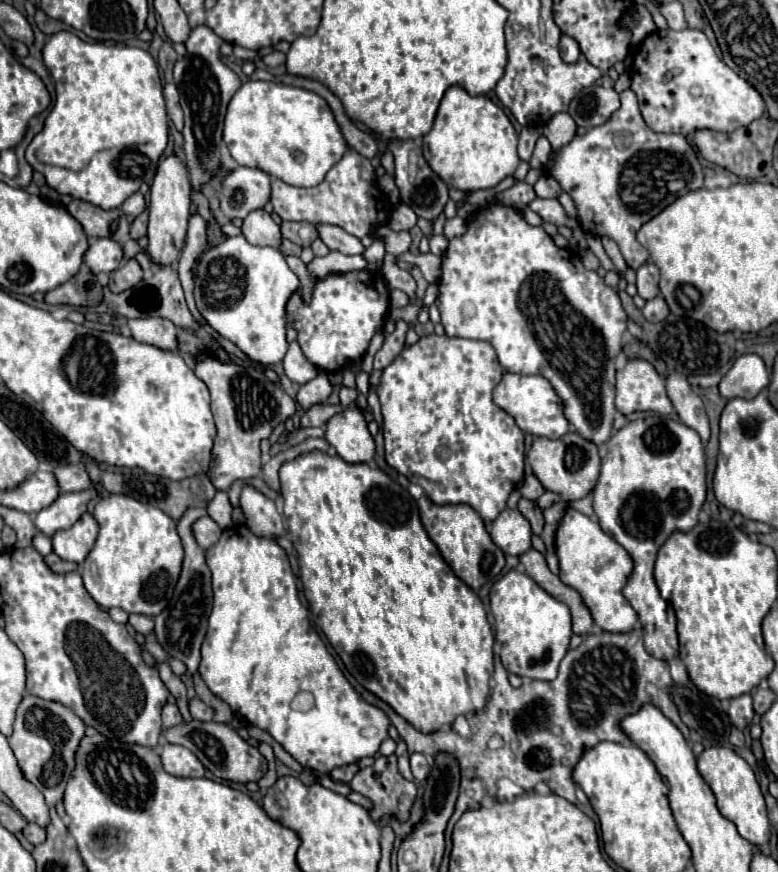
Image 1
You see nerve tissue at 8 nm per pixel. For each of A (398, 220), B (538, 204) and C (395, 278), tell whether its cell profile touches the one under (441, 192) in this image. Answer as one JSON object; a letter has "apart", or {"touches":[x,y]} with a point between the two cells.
{"A":{"touches":[410,208]},"B":"apart","C":"apart"}

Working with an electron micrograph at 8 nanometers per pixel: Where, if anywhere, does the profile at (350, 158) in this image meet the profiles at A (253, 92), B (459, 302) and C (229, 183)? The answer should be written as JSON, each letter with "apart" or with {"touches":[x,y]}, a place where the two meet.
{"A":{"touches":[313,185]},"B":"apart","C":{"touches":[270,188]}}

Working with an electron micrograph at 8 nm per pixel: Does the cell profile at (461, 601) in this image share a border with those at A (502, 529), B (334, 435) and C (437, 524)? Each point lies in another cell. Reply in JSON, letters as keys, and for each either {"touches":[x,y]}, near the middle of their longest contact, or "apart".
{"A":"apart","B":{"touches":[351,463]},"C":{"touches":[440,551]}}

